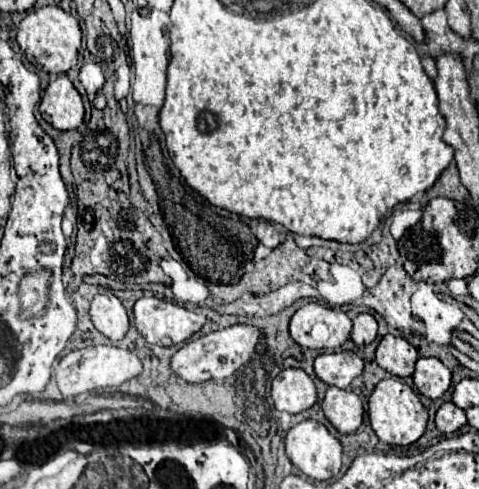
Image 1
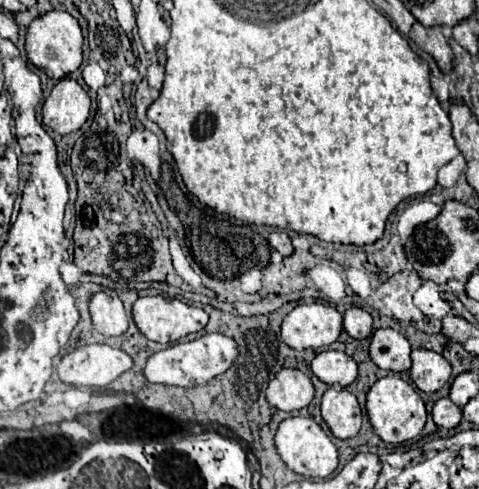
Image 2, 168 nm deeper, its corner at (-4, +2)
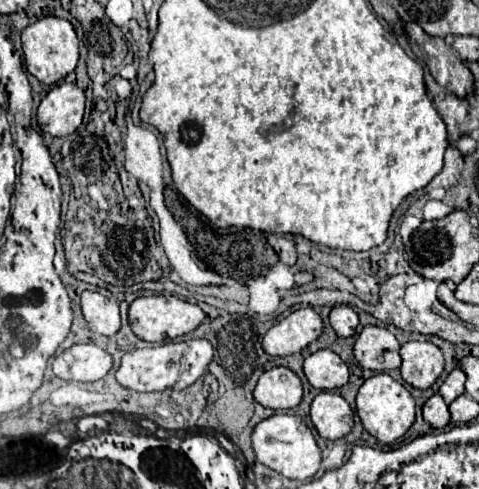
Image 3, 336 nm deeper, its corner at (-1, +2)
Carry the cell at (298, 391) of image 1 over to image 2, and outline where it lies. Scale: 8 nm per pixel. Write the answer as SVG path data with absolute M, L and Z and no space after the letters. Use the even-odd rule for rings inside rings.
M283 368L269 382L265 396L273 408L293 412L309 406L309 402L313 400L313 392L315 388L307 374L295 368Z

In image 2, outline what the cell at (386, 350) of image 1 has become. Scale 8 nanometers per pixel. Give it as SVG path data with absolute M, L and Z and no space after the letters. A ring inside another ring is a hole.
M379 328L373 332L369 356L379 368L391 372L407 372L411 368L409 354L411 346L401 332L395 332L391 328Z

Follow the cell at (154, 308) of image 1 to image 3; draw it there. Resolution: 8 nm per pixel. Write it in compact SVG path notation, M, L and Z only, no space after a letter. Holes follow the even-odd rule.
M164 294L164 296L142 296L142 298L136 298L132 304L130 304L130 310L128 310L128 316L130 316L130 328L132 332L146 340L146 342L156 342L156 344L162 344L164 338L172 340L172 338L178 338L178 336L184 336L192 330L196 330L202 320L204 320L204 312L196 306L196 304L190 304L178 296L172 296L172 294Z

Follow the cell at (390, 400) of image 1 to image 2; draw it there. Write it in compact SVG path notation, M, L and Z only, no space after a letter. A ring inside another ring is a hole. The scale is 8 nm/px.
M389 374L385 378L379 378L367 392L367 416L369 422L375 430L375 434L387 442L387 444L401 444L405 440L415 438L421 428L425 426L427 420L427 412L425 412L425 404L421 400L421 396L415 392L415 388L411 384L407 384L405 380Z

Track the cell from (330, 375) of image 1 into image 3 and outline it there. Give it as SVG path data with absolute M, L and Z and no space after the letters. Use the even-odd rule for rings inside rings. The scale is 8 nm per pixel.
M318 350L304 360L304 374L318 390L334 390L348 384L348 366L332 350Z

